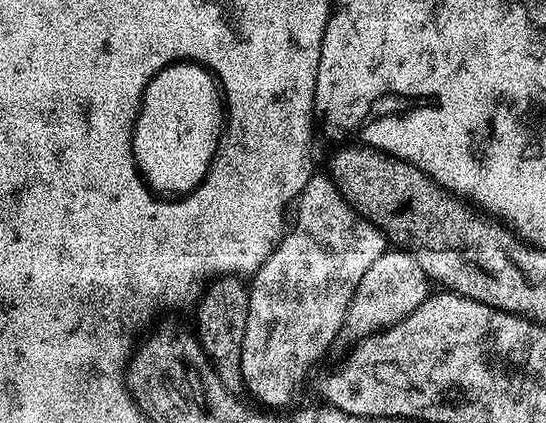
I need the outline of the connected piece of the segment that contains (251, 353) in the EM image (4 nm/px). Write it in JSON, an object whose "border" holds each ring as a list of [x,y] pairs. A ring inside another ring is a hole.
{"border":[[[311,175],[298,195],[297,208],[298,222],[289,226],[280,244],[257,273],[253,274],[248,285],[250,298],[242,345],[243,383],[266,407],[289,403],[290,392],[305,379],[306,372],[329,351],[338,332],[343,332],[349,304],[352,303],[353,293],[365,271],[388,249],[385,234],[373,223],[364,220],[346,202],[329,176]]]}

